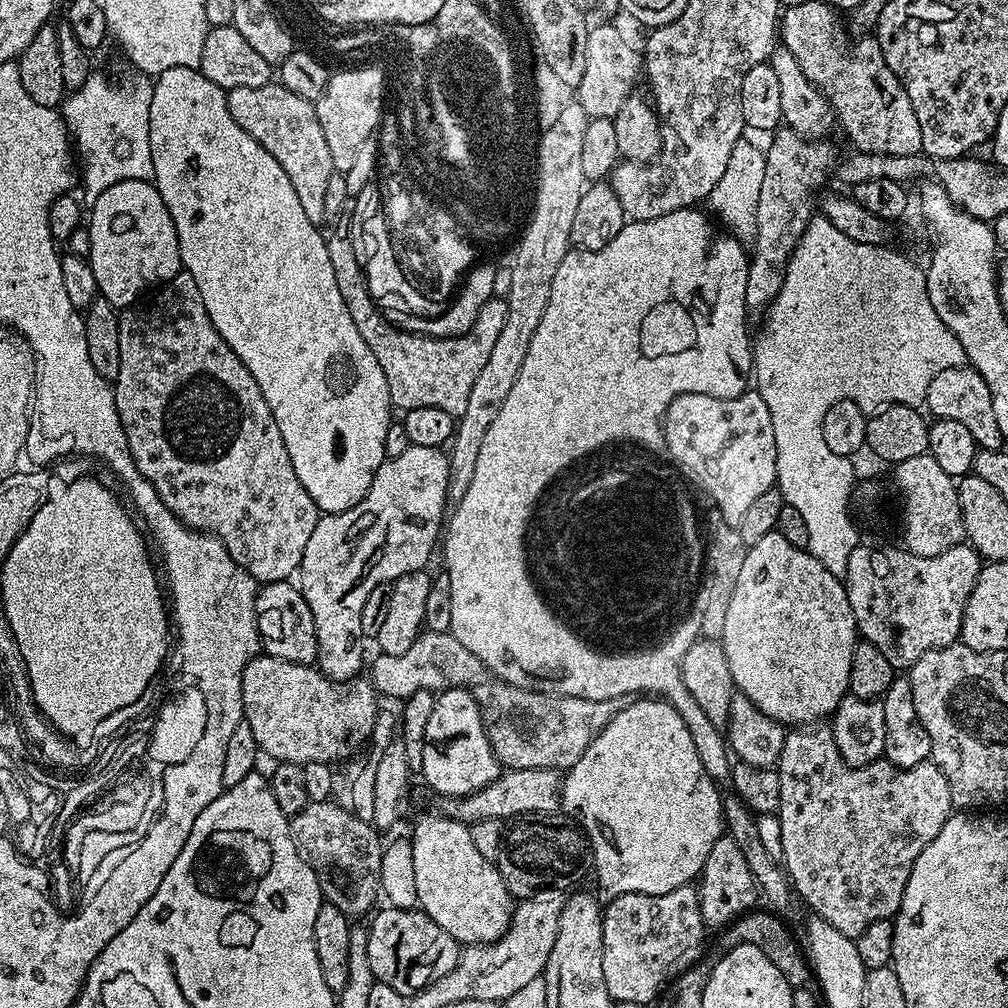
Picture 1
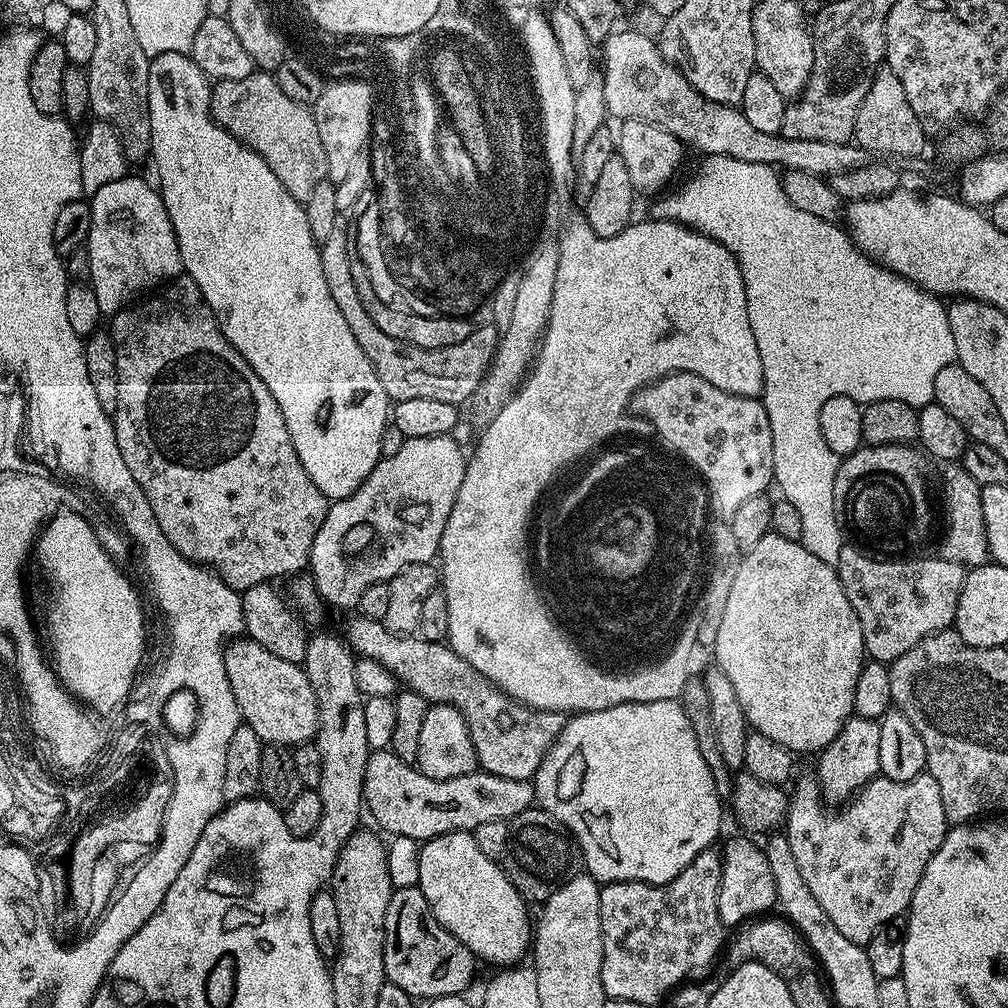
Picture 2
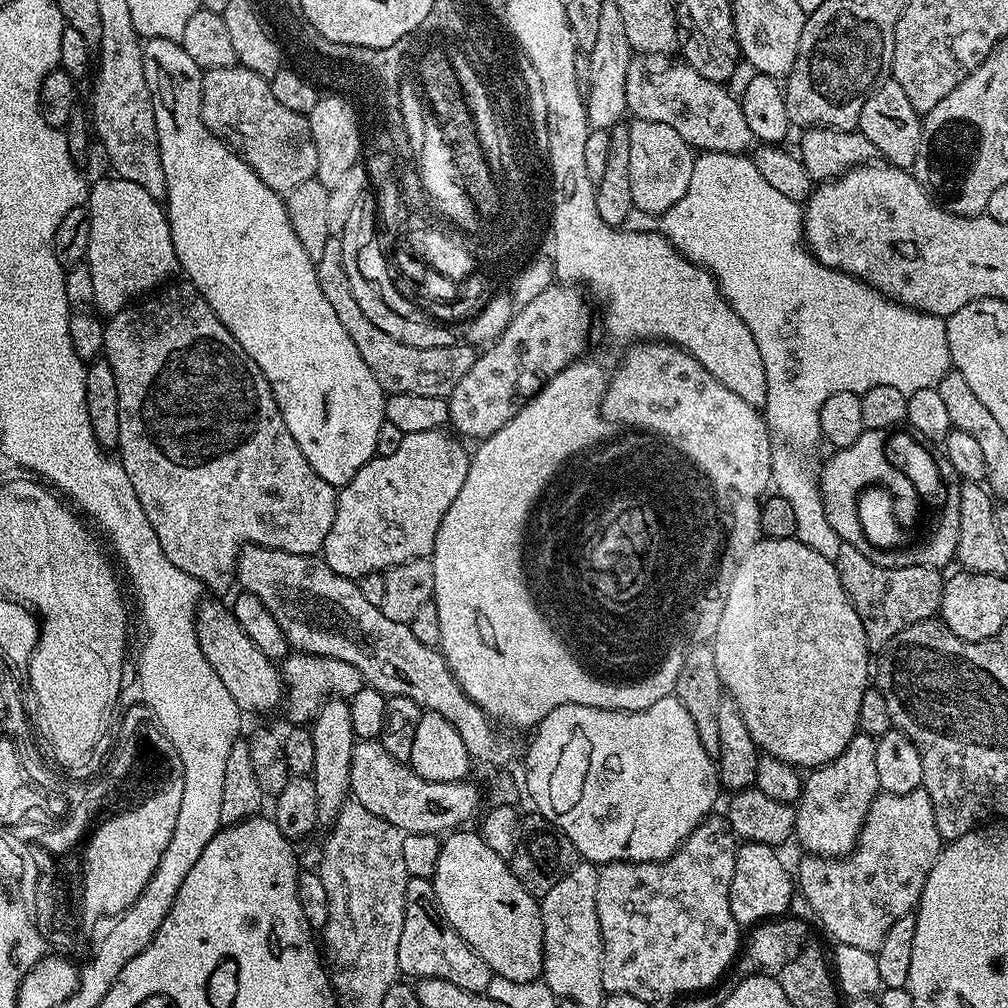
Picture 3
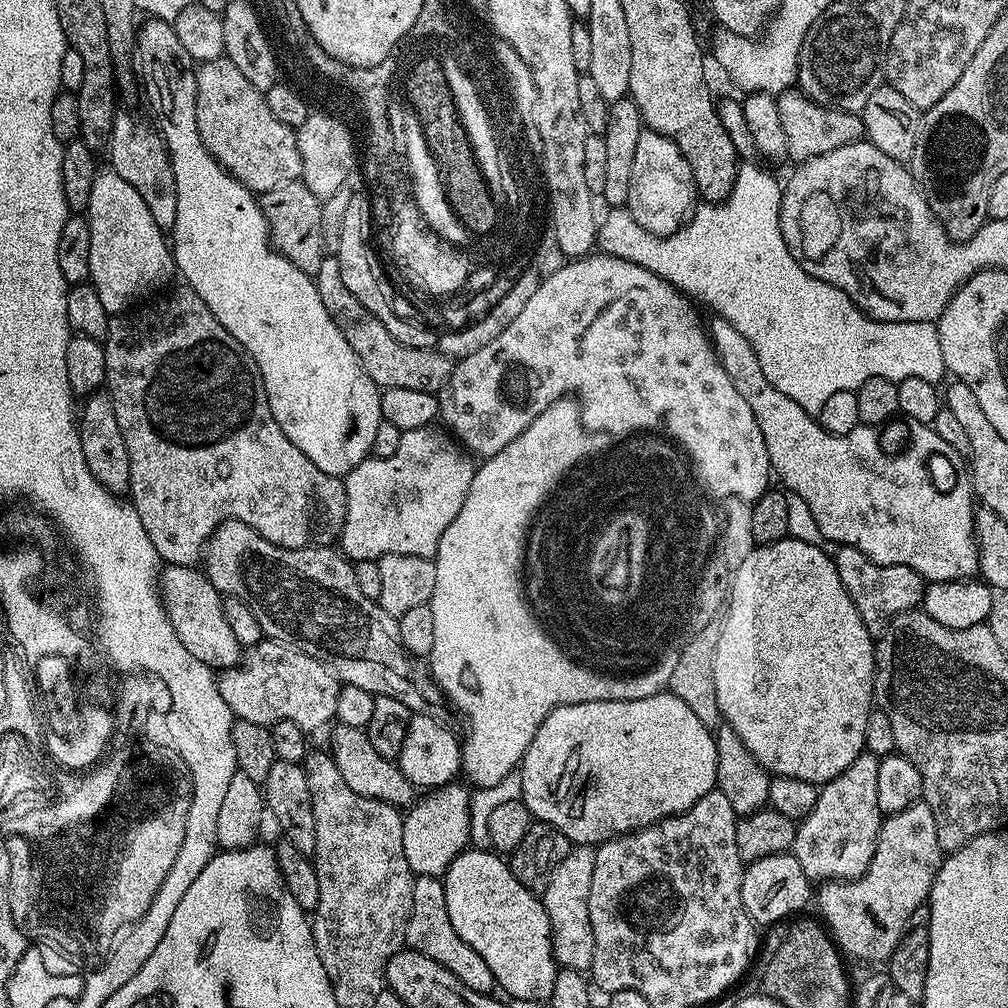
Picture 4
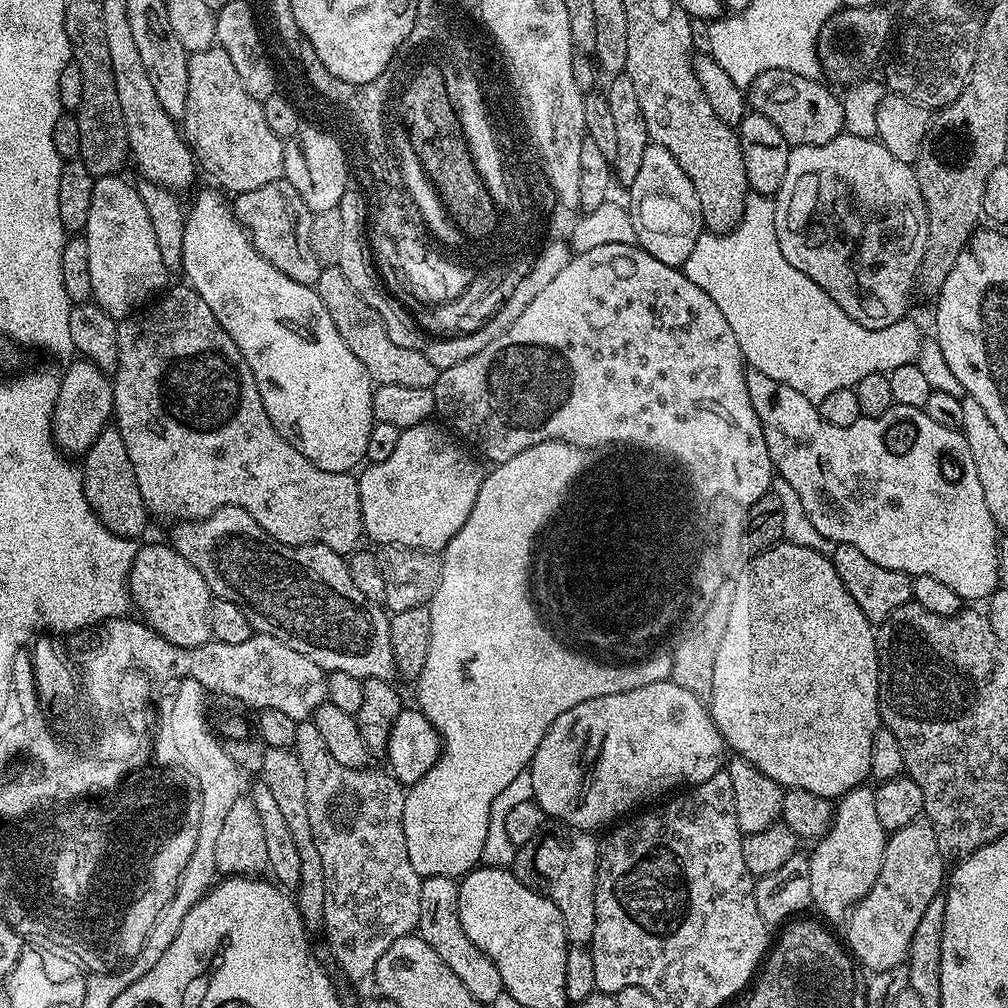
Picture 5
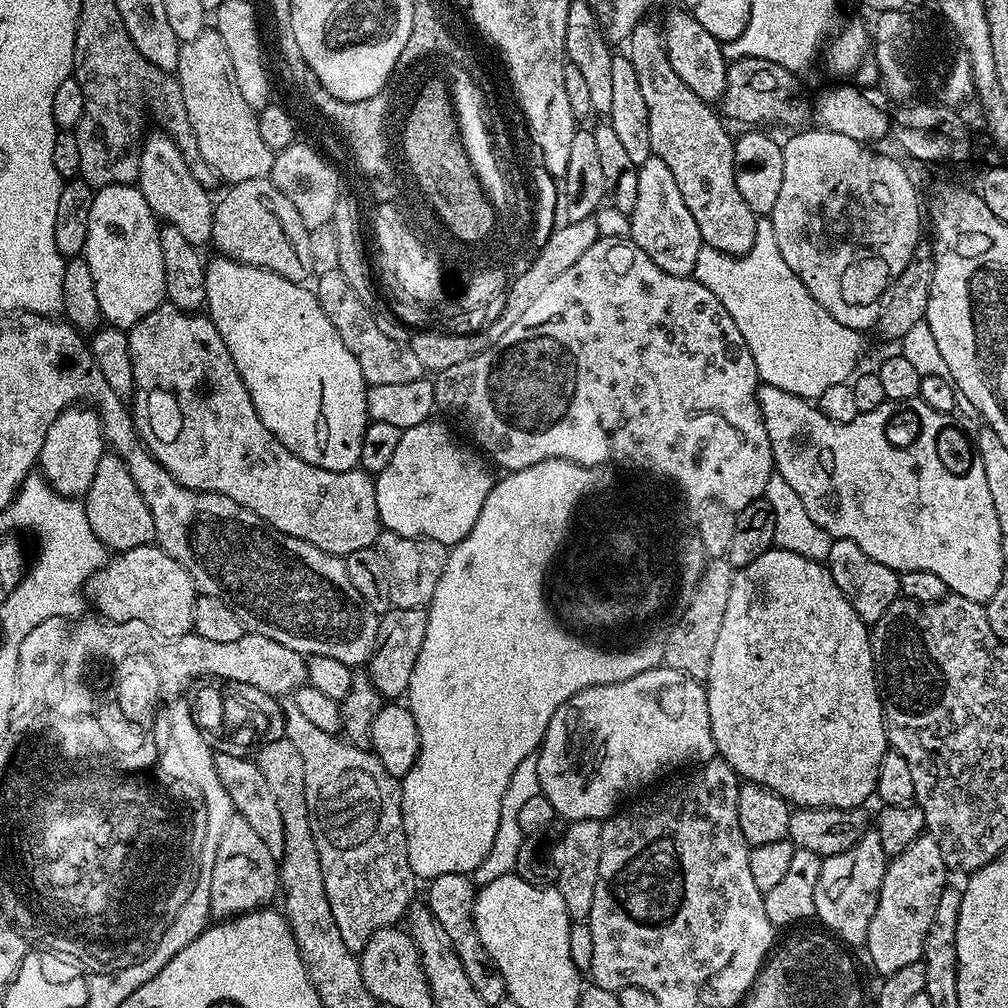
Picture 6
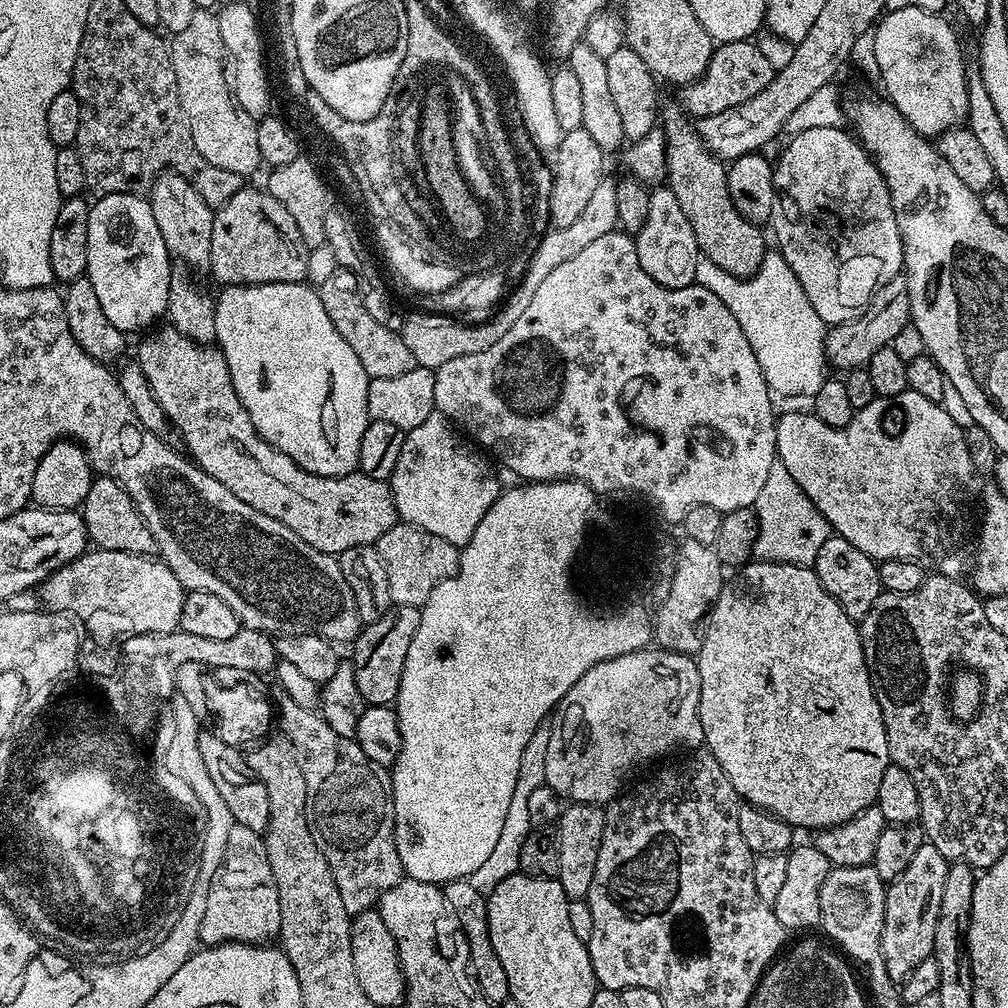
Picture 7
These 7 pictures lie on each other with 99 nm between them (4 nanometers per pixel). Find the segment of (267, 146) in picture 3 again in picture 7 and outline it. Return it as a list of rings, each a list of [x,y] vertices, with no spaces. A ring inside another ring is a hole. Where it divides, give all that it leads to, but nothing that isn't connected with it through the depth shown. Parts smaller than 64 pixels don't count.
[[[212,10],[196,11],[189,25],[171,37],[170,51],[174,78],[178,82],[178,98],[188,119],[194,146],[198,146],[198,154],[202,154],[206,162],[222,166],[222,170],[234,170],[234,174],[251,177],[251,172],[262,164],[256,129],[258,120],[246,114],[232,94],[217,13]]]

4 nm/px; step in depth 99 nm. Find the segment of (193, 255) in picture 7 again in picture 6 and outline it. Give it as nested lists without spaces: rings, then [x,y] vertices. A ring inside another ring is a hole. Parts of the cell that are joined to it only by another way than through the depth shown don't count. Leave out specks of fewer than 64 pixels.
[[[163,130],[155,131],[149,131],[140,144],[140,193],[146,198],[152,213],[164,224],[174,226],[174,230],[178,230],[186,242],[197,246],[207,245],[212,239],[213,197],[208,197],[211,196],[209,189],[203,188],[198,178],[190,174],[190,166],[172,137]]]

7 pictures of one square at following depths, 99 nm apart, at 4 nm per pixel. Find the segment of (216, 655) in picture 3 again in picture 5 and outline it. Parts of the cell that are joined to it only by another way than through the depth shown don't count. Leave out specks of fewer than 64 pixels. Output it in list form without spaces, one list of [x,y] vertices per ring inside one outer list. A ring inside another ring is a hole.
[[[164,544],[137,547],[128,575],[131,603],[141,612],[142,620],[157,635],[176,647],[198,647],[212,640],[210,606],[214,599],[206,582],[182,554]]]

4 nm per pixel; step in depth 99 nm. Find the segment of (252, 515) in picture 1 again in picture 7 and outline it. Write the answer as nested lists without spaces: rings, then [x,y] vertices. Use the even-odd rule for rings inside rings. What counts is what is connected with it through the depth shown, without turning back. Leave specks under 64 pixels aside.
[[[157,327],[145,335],[149,336],[141,342],[134,360],[142,366],[142,374],[146,374],[150,390],[154,390],[154,396],[167,413],[173,429],[178,436],[180,432],[184,439],[192,463],[206,474],[218,478],[218,482],[222,482],[222,486],[226,486],[234,498],[242,498],[246,506],[254,506],[254,510],[282,522],[282,526],[290,526],[290,530],[294,530],[302,542],[310,542],[314,550],[322,550],[331,556],[350,550],[350,546],[375,545],[376,540],[386,534],[386,530],[397,524],[398,517],[389,481],[375,480],[358,470],[345,476],[319,476],[299,468],[294,458],[282,454],[282,450],[266,442],[266,438],[258,434],[254,422],[250,422],[250,414],[246,406],[242,406],[238,390],[234,390],[226,358],[219,347],[199,344],[186,338],[186,334],[174,327],[163,327]]]

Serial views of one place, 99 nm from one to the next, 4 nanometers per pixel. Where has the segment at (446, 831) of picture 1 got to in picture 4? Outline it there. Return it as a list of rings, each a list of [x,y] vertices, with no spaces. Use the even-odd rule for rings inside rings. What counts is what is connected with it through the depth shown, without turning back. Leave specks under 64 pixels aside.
[[[473,846],[457,854],[442,879],[446,890],[446,910],[450,910],[450,922],[454,930],[458,930],[458,938],[482,954],[486,966],[490,966],[490,974],[494,974],[499,991],[504,991],[505,997],[546,1002],[554,990],[558,965],[556,955],[552,953],[550,918],[544,909],[543,899],[537,893],[526,890],[526,886],[514,878],[509,861],[503,855]]]

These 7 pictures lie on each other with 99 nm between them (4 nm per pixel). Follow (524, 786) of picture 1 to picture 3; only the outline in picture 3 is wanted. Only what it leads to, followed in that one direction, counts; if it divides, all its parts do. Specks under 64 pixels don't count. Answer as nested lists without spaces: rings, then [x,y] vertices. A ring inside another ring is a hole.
[[[379,739],[357,740],[354,750],[350,754],[351,799],[357,804],[366,806],[366,810],[370,810],[370,814],[382,818],[390,826],[394,826],[399,832],[409,836],[436,836],[463,829],[467,825],[464,823],[472,815],[475,817],[481,811],[480,792],[474,785],[468,783],[467,779],[454,782],[430,782],[419,776],[408,764],[390,758],[390,754],[386,754]]]

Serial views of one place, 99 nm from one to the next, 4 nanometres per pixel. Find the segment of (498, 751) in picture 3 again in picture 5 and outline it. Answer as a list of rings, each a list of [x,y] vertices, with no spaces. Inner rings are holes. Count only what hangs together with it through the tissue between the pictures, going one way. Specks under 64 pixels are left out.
[[[229,504],[225,508],[216,508],[214,514],[200,520],[177,525],[170,539],[171,547],[182,554],[198,574],[202,574],[208,591],[215,599],[234,602],[234,606],[246,614],[246,622],[250,622],[253,633],[286,642],[290,650],[306,654],[306,658],[324,669],[325,673],[341,672],[363,681],[369,678],[393,679],[396,663],[390,646],[389,613],[354,586],[347,559],[341,553],[321,544],[303,544],[295,548],[278,542],[266,534],[266,530],[262,530],[246,510]]]

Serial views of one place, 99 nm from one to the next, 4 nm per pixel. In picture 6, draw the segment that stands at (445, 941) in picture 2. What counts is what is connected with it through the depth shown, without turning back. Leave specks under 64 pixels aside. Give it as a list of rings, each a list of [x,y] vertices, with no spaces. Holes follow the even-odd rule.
[[[455,872],[454,874],[442,874],[431,877],[427,881],[428,900],[426,907],[432,911],[436,921],[446,930],[458,958],[462,962],[462,970],[466,970],[466,978],[470,978],[470,986],[478,990],[478,998],[490,1006],[498,1006],[508,995],[506,982],[494,966],[490,954],[486,954],[486,946],[482,946],[482,938],[478,938],[478,930],[474,926],[472,911],[478,887],[473,877],[466,872]]]

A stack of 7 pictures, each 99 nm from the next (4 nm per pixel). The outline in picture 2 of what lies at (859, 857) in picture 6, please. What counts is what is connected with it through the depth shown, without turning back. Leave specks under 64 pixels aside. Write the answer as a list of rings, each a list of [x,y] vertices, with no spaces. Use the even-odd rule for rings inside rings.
[[[851,715],[848,721],[838,730],[838,738],[830,742],[819,753],[820,765],[816,770],[821,797],[831,805],[840,806],[852,799],[860,789],[867,786],[871,780],[880,775],[880,763],[878,762],[878,734],[880,733],[879,720],[862,718]]]

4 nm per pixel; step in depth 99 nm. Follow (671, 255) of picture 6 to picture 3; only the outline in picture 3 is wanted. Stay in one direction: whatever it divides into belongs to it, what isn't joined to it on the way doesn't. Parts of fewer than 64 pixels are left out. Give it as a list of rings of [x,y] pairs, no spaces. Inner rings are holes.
[[[633,119],[628,124],[630,134],[630,198],[632,207],[638,212],[648,212],[651,216],[661,216],[668,212],[690,186],[693,149],[670,126],[663,122]]]

